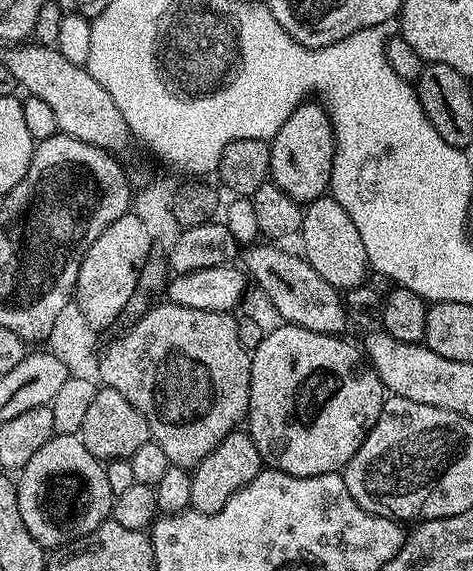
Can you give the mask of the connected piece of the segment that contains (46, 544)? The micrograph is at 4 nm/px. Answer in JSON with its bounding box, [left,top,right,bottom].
[17,435,113,550]

